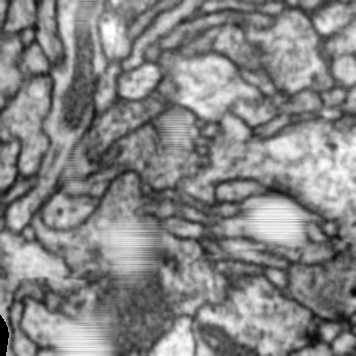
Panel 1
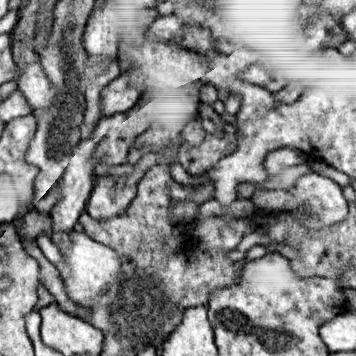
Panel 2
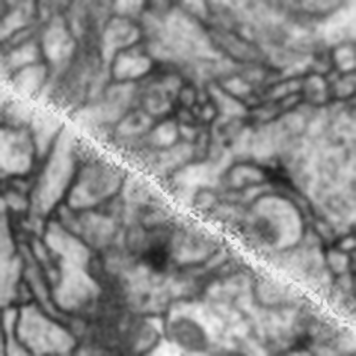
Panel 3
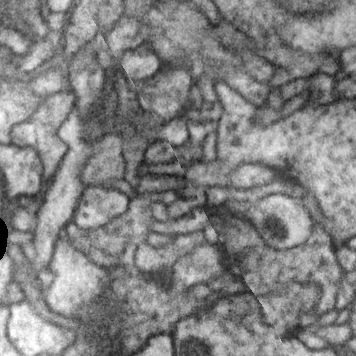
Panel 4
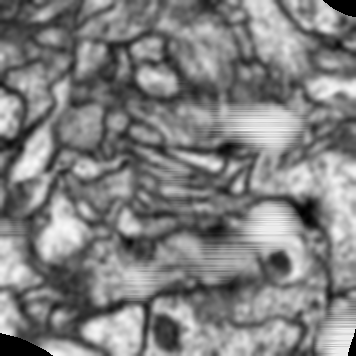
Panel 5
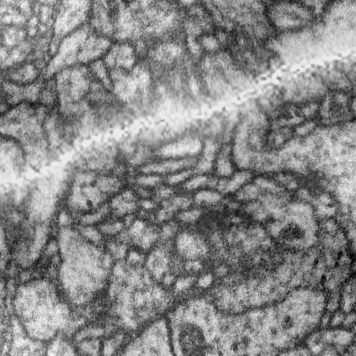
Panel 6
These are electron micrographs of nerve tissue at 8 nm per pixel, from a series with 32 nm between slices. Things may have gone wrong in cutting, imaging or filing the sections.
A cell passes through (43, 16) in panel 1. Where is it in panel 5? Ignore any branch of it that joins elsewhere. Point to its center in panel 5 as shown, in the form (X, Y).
(185, 128)

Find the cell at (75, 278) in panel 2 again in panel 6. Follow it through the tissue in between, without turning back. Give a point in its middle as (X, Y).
(85, 269)

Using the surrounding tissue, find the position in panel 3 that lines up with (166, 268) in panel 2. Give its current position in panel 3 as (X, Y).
(133, 271)

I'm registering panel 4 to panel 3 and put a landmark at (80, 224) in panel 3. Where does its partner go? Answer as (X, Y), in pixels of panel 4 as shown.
(89, 242)

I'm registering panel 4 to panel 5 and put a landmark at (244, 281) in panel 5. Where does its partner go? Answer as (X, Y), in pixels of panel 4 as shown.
(245, 251)

